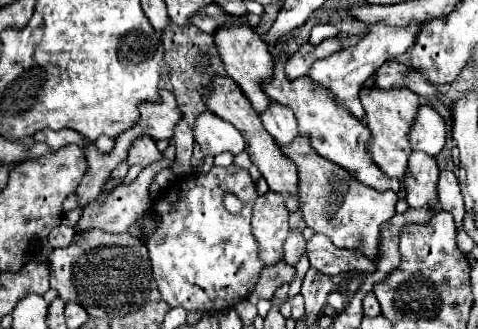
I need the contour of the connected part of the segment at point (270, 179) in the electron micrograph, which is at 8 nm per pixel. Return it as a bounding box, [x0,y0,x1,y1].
[203,78,299,212]

